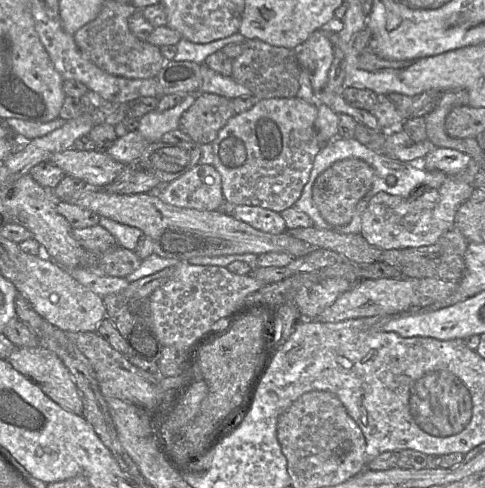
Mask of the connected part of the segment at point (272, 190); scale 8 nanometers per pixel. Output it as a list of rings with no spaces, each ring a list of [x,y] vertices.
[[[291,97],[257,100],[251,109],[230,118],[212,142],[213,166],[221,175],[225,202],[229,206],[258,206],[278,213],[292,207],[301,196],[309,179],[314,158],[323,146],[315,129],[317,115],[316,101],[307,102]]]

